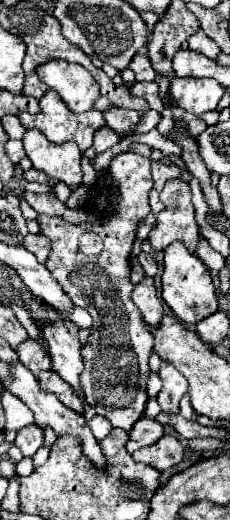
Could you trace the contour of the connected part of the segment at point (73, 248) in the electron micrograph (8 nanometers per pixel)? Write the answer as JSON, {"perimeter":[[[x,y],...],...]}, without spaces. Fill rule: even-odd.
{"perimeter":[[[125,152],[113,158],[103,180],[91,188],[89,206],[103,212],[103,224],[77,226],[59,216],[37,218],[41,234],[51,240],[51,256],[47,260],[51,276],[55,276],[73,304],[87,308],[87,312],[93,316],[89,340],[81,350],[85,360],[85,370],[81,376],[85,402],[93,406],[99,416],[105,416],[113,426],[127,432],[143,416],[147,404],[147,360],[153,350],[153,336],[145,326],[139,308],[131,300],[133,284],[129,280],[131,246],[135,242],[139,222],[151,212],[151,188],[151,162],[141,154]],[[113,190],[119,190],[121,194],[115,212],[111,212]]]}

